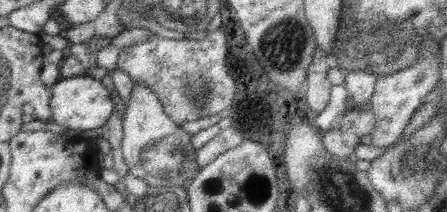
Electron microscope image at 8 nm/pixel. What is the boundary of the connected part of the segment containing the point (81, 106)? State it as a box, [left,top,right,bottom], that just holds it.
[51,76,113,136]

